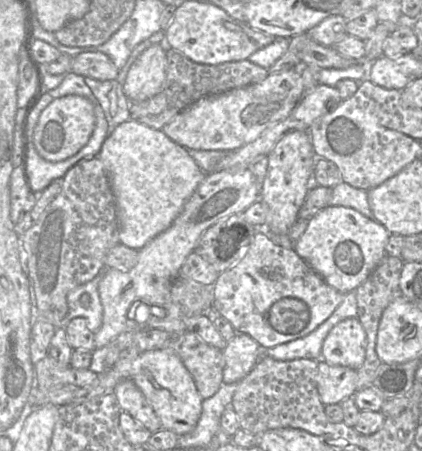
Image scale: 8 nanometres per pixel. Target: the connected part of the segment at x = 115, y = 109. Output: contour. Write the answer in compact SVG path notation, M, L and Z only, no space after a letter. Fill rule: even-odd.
M85 77L85 83L91 89L104 110L109 136L121 123L131 119L130 100L124 92L123 85L115 80L97 80L92 77Z

